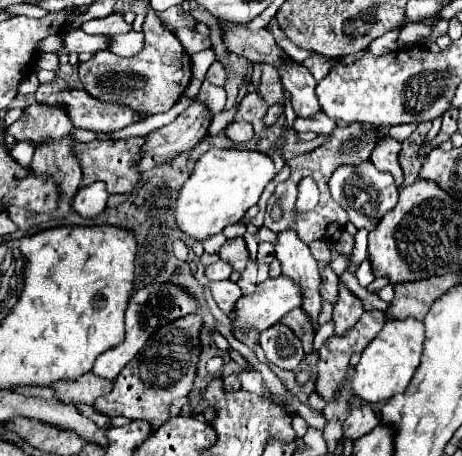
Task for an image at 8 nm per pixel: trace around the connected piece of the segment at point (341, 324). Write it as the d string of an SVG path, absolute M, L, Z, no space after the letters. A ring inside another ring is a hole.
M339 286L339 300L333 308L333 324L335 324L335 336L347 334L363 314L361 300L357 300L345 286Z

